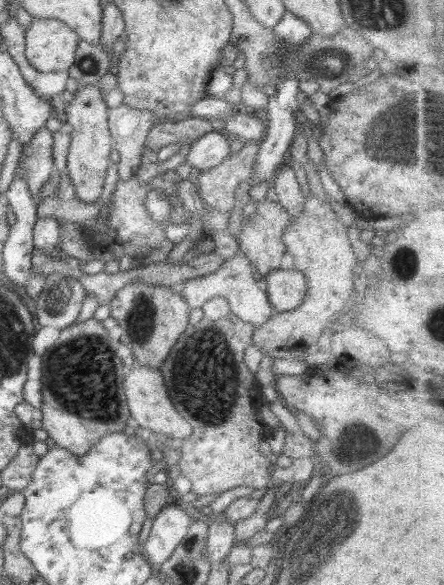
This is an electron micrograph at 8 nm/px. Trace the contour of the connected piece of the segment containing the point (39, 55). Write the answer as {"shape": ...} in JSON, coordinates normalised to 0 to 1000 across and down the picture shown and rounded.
{"shape":[[[74,31],[68,48],[56,53],[56,96],[63,108],[99,125],[151,121],[167,108],[169,87],[182,63],[133,32]]]}

